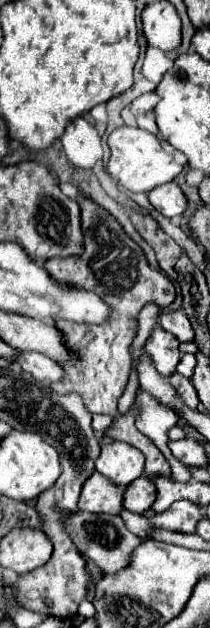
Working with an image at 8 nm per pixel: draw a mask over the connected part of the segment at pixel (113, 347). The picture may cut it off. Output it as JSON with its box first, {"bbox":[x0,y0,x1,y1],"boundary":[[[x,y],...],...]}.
{"bbox":[43,193,175,475],"boundary":[[[79,193],[79,207],[81,207],[83,253],[81,255],[71,255],[71,257],[51,257],[51,259],[43,261],[43,267],[55,279],[63,279],[67,283],[79,283],[85,289],[91,289],[93,293],[99,293],[99,297],[105,297],[105,301],[113,307],[113,313],[111,313],[111,321],[105,321],[103,325],[71,325],[69,321],[55,323],[59,329],[63,329],[63,333],[67,333],[69,347],[71,349],[79,349],[79,353],[83,353],[83,361],[79,361],[79,365],[73,365],[73,363],[71,365],[63,365],[67,369],[67,377],[59,385],[51,385],[51,389],[61,393],[61,395],[69,395],[69,393],[79,395],[89,413],[107,413],[107,415],[111,415],[113,417],[113,425],[107,429],[105,435],[137,447],[145,456],[145,475],[171,475],[169,463],[163,457],[163,453],[155,447],[155,443],[147,435],[143,435],[135,427],[135,417],[139,413],[139,407],[131,405],[131,409],[121,415],[119,409],[117,409],[117,401],[119,401],[119,397],[123,395],[123,391],[127,387],[127,379],[129,379],[129,371],[131,371],[129,345],[131,345],[131,341],[135,337],[135,331],[137,331],[137,321],[135,319],[137,319],[139,311],[143,309],[145,303],[157,303],[159,307],[167,307],[175,299],[175,287],[173,287],[173,283],[171,283],[171,279],[167,275],[163,275],[161,271],[155,271],[155,269],[149,267],[143,249],[123,231],[121,223],[107,209],[97,205],[91,197],[85,197],[83,193]]]}

